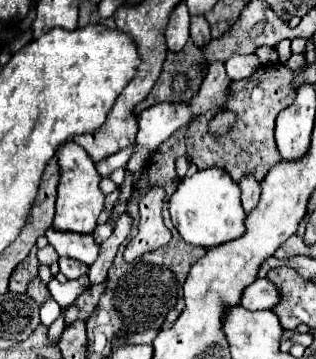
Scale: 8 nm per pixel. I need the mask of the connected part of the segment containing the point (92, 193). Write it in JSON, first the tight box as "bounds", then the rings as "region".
{"bounds":[54,142,104,234],"region":[[[66,142],[56,148],[56,160],[60,168],[60,182],[58,182],[58,198],[56,198],[56,216],[54,216],[54,228],[62,232],[80,232],[80,234],[92,234],[96,228],[98,214],[104,208],[104,194],[100,192],[98,184],[102,176],[96,172],[94,162],[82,150],[76,142]]]}

